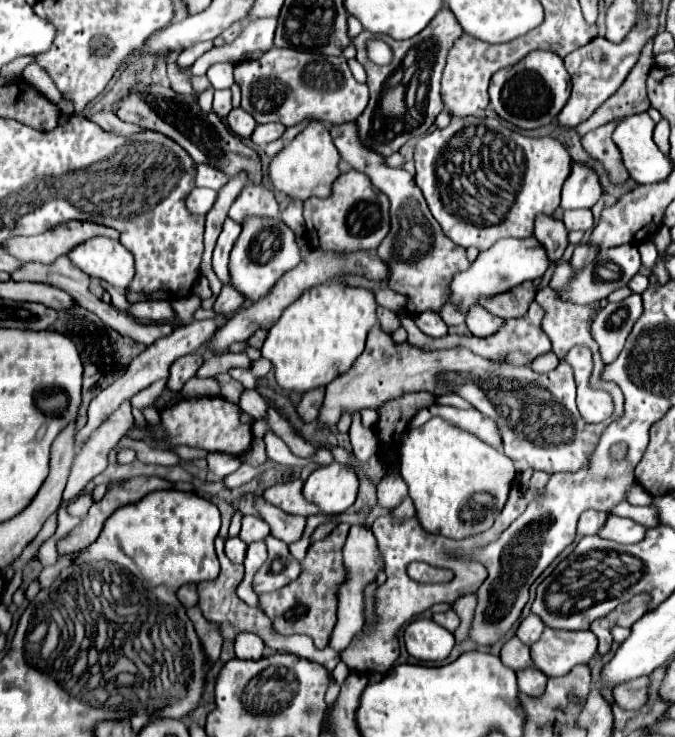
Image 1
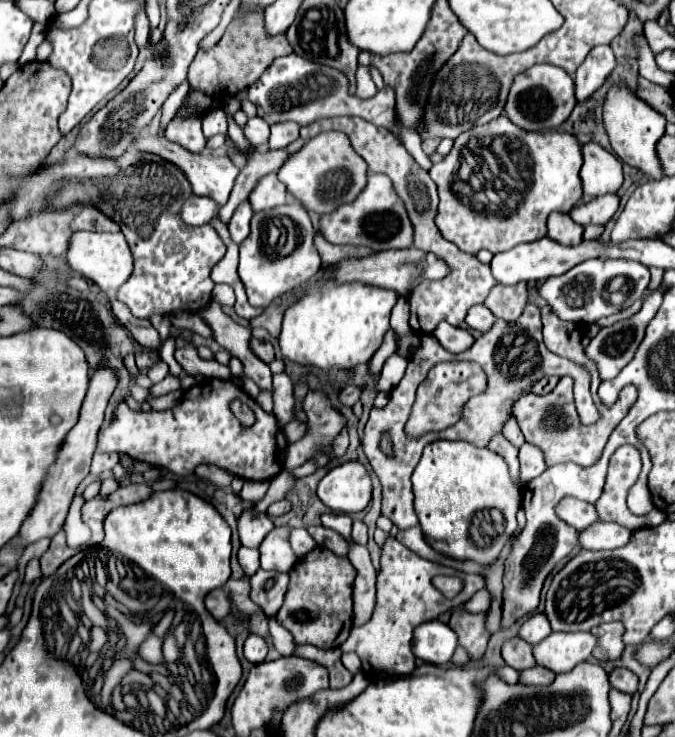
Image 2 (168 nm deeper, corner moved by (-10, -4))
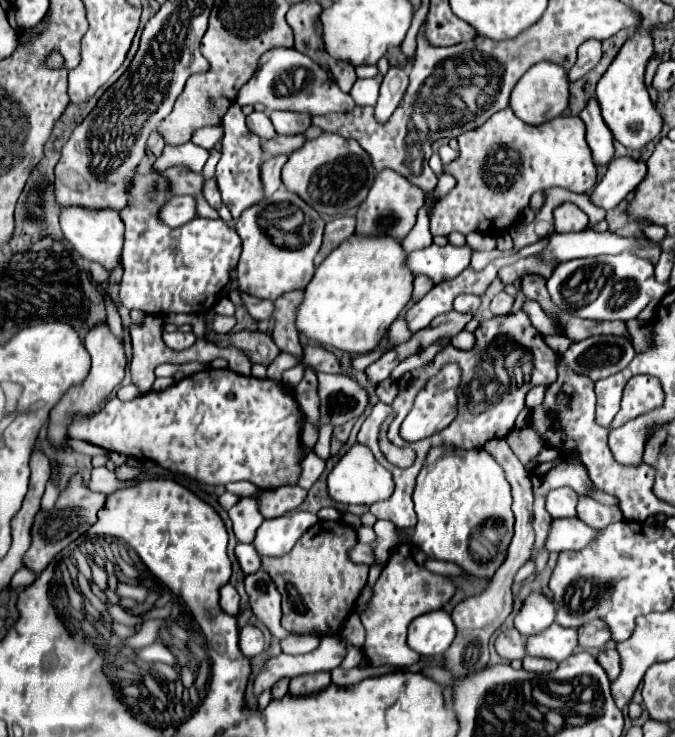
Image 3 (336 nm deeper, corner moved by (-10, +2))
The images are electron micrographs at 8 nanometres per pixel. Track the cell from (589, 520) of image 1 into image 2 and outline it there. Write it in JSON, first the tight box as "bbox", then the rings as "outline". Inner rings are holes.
{"bbox":[556,498,598,530],"outline":[[[562,498],[556,506],[556,514],[560,520],[564,520],[568,526],[574,526],[576,530],[584,530],[590,524],[598,522],[594,506],[588,502],[580,502],[576,498]]]}

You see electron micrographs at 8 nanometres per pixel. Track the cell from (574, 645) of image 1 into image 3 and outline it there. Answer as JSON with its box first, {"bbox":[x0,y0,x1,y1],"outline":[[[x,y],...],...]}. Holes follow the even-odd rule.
{"bbox":[526,624,578,662],"outline":[[[552,624],[550,628],[546,628],[546,632],[540,632],[540,636],[528,636],[526,644],[528,656],[562,662],[572,656],[574,648],[578,646],[578,630],[560,628],[558,624]]]}

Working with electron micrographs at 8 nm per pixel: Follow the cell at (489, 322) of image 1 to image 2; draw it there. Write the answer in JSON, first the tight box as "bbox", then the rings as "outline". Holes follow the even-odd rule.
{"bbox":[466,304,496,332],"outline":[[[484,304],[472,306],[472,310],[468,310],[468,314],[466,314],[466,324],[468,324],[470,328],[478,330],[478,332],[486,332],[488,326],[494,324],[494,320],[496,320],[496,318],[492,316],[492,312],[490,312]]]}

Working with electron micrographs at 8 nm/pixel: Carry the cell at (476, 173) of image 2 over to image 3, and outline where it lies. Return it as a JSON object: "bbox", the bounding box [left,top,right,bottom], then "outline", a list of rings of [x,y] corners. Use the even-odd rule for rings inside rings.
{"bbox":[430,108,596,236],"outline":[[[506,108],[490,116],[480,128],[460,134],[458,146],[458,158],[444,164],[444,174],[454,176],[458,182],[446,198],[434,204],[430,214],[430,230],[434,236],[448,236],[452,232],[460,232],[464,236],[470,232],[500,236],[520,220],[522,212],[530,206],[534,192],[558,186],[576,194],[588,194],[596,184],[596,166],[592,164],[592,154],[588,152],[588,144],[584,140],[584,122],[578,116],[558,116],[540,126],[530,126],[518,120],[510,108]]]}

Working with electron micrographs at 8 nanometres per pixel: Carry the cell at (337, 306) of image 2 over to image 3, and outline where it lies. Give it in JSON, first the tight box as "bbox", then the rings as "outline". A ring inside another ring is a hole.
{"bbox":[296,236,414,354],"outline":[[[350,236],[318,266],[314,278],[306,286],[304,300],[296,308],[296,330],[320,346],[354,354],[372,352],[372,348],[376,348],[386,336],[388,324],[400,316],[410,300],[414,276],[404,268],[404,256],[406,252],[402,250],[400,242],[392,240],[390,236],[380,236],[380,240],[360,240],[360,236]]]}

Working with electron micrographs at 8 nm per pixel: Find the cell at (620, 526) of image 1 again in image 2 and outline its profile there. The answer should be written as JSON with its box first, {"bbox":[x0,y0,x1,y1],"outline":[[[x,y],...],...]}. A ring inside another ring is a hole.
{"bbox":[580,522,632,550],"outline":[[[596,522],[580,532],[580,548],[584,550],[614,550],[628,544],[632,530],[612,522]]]}

